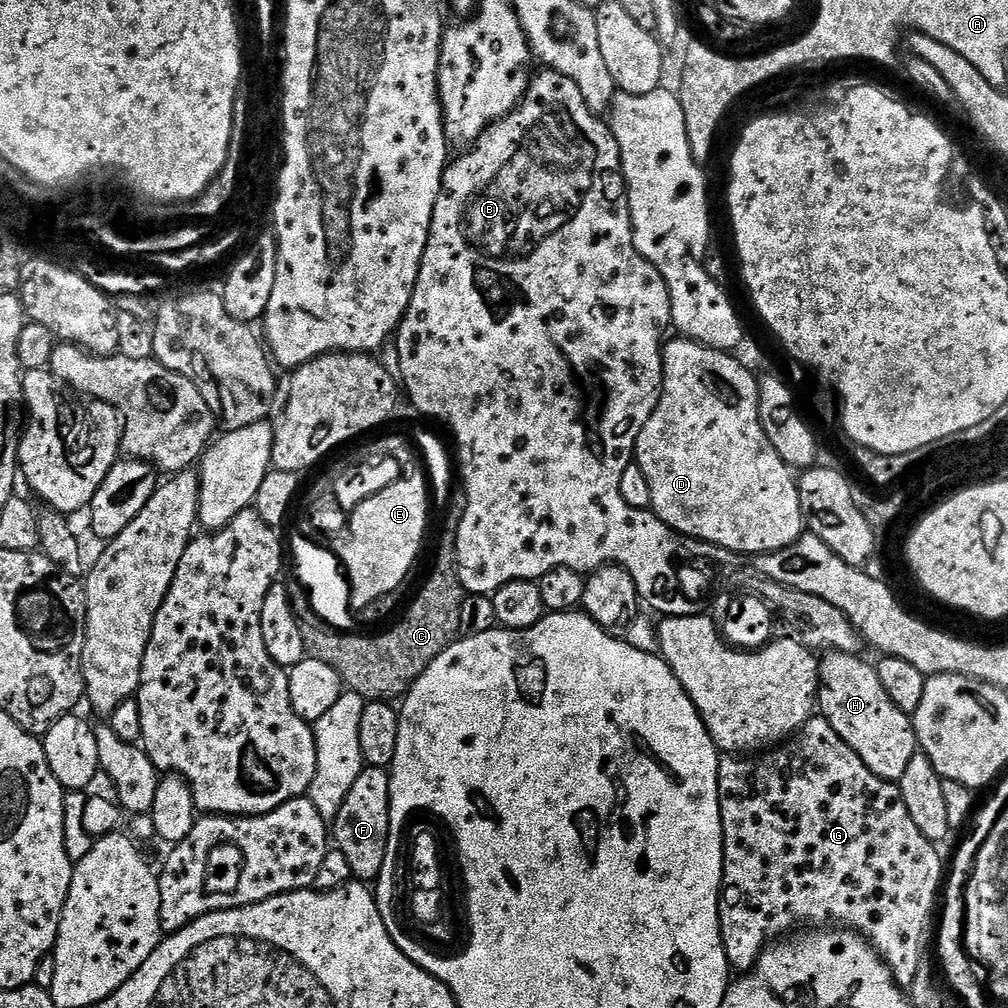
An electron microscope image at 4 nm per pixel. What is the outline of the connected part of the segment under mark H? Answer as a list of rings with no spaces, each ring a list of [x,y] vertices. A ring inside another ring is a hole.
[[[841,652],[823,653],[820,660],[820,687],[818,689],[818,712],[838,730],[838,738],[870,766],[870,770],[878,778],[899,782],[902,774],[906,774],[906,766],[910,763],[910,758],[918,751],[916,742],[916,730],[912,727],[909,713],[898,710],[894,702],[890,702],[886,690],[882,690],[882,682],[878,682],[878,674],[871,663],[867,664],[860,656],[851,656]]]

